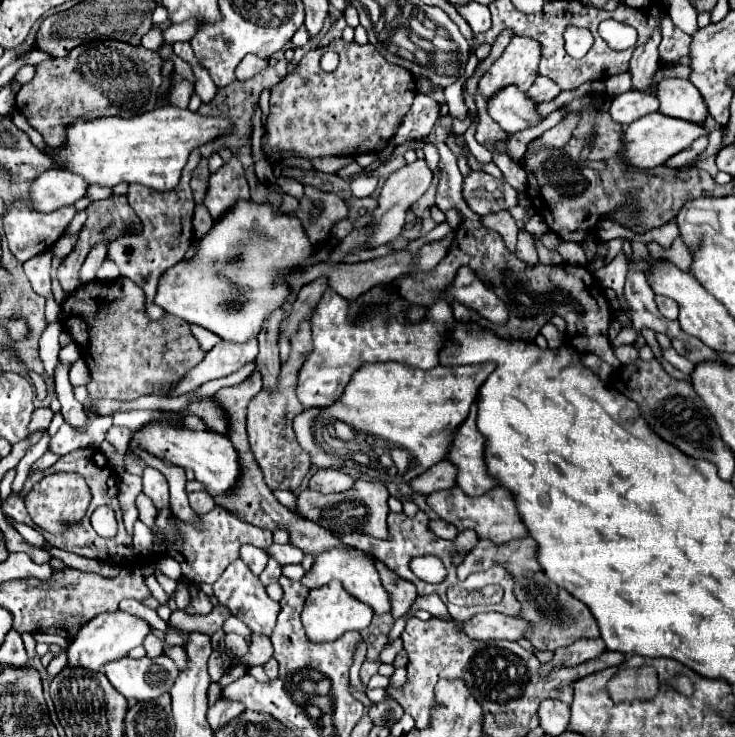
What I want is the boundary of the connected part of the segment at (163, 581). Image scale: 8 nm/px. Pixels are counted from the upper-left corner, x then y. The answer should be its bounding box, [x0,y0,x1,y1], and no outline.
[155,571,177,601]

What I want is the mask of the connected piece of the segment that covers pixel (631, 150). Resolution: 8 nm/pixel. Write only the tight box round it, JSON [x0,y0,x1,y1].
[621,113,707,169]

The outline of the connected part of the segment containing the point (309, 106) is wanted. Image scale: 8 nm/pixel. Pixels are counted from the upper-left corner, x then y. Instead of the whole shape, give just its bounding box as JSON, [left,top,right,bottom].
[263,39,415,157]

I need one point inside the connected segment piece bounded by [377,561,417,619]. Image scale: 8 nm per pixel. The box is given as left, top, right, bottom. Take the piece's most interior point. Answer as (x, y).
(402, 594)

